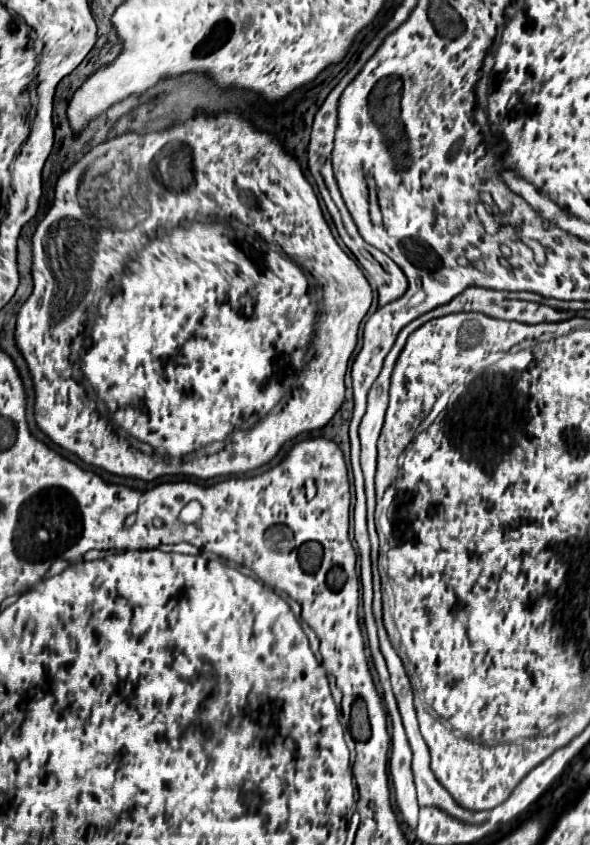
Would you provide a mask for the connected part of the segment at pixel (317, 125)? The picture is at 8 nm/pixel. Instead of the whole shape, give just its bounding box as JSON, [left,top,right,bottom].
[307,72,353,215]

